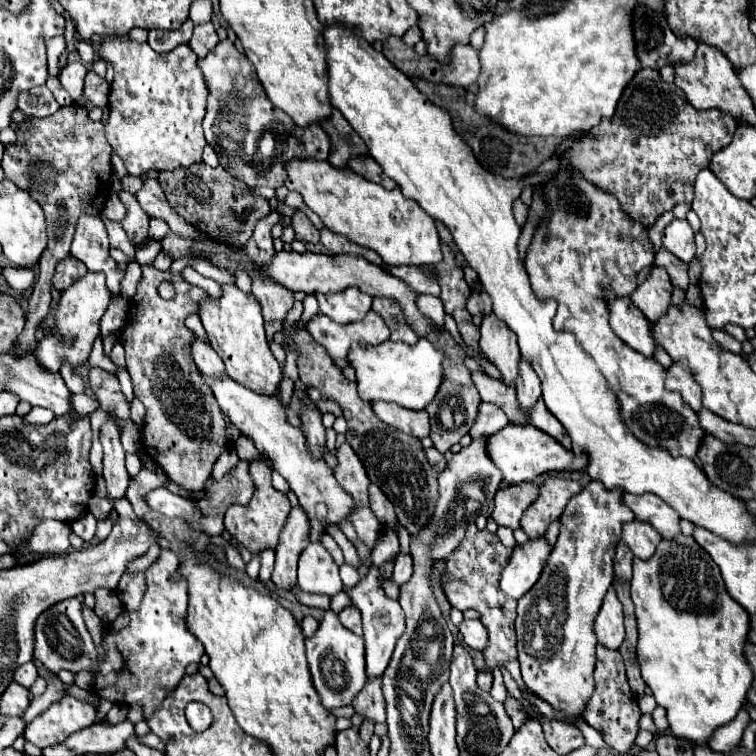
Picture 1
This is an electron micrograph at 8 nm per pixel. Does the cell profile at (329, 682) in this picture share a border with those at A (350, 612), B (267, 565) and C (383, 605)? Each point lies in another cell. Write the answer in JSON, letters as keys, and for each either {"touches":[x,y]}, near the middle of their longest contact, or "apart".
{"A":{"touches":[347,628]},"B":"apart","C":{"touches":[364,656]}}

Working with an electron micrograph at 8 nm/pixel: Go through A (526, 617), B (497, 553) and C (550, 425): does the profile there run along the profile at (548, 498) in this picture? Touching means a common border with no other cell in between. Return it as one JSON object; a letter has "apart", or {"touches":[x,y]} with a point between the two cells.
{"A":{"touches":[569,500]},"B":"apart","C":"apart"}

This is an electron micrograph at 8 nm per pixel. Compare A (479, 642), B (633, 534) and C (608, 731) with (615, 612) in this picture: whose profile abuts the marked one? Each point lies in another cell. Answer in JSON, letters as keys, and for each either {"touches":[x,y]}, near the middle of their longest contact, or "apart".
{"A":"apart","B":"apart","C":{"touches":[607,647]}}

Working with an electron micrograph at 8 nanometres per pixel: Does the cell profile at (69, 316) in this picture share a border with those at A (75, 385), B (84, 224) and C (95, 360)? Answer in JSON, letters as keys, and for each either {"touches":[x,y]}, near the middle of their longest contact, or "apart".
{"A":{"touches":[69,364]},"B":{"touches":[104,279]},"C":{"touches":[91,348]}}

